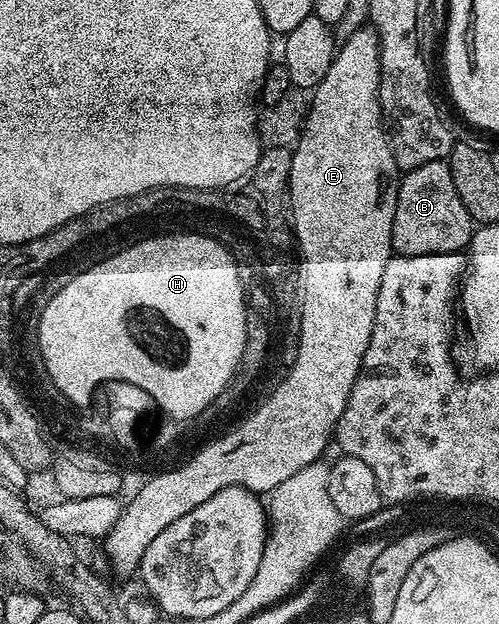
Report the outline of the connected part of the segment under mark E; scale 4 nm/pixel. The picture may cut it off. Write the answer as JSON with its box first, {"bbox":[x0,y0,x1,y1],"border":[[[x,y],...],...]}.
{"bbox":[104,27,400,577],"border":[[[359,27],[355,29],[349,39],[337,46],[334,58],[332,59],[332,67],[328,67],[328,75],[324,75],[324,79],[320,79],[320,83],[312,90],[311,97],[314,98],[310,101],[310,109],[308,105],[308,108],[305,110],[304,120],[301,122],[300,132],[292,149],[289,181],[290,219],[292,222],[292,237],[296,243],[298,240],[298,249],[302,252],[303,261],[302,281],[300,280],[302,328],[298,335],[298,354],[295,355],[294,361],[296,367],[284,373],[284,376],[281,378],[283,381],[271,391],[270,398],[255,413],[248,414],[239,425],[237,422],[237,424],[230,428],[226,439],[202,445],[182,465],[150,478],[137,491],[130,503],[128,501],[123,506],[122,513],[118,517],[116,524],[113,525],[113,529],[104,538],[108,559],[120,576],[130,577],[133,575],[134,577],[136,570],[142,563],[143,553],[148,549],[148,545],[152,543],[152,539],[156,539],[156,536],[160,535],[160,532],[174,523],[176,519],[180,519],[188,511],[192,511],[193,508],[207,502],[213,495],[216,495],[217,491],[222,491],[226,488],[244,488],[257,495],[268,495],[276,487],[280,487],[280,483],[284,483],[284,479],[288,479],[288,475],[296,475],[296,471],[300,471],[300,467],[308,467],[308,463],[319,460],[323,456],[322,452],[325,451],[326,444],[329,441],[331,444],[338,428],[338,420],[344,415],[344,409],[352,395],[352,387],[356,383],[359,371],[362,369],[364,351],[368,351],[368,343],[372,339],[372,323],[376,319],[376,295],[380,291],[380,279],[384,279],[384,267],[390,262],[392,256],[390,247],[392,243],[392,219],[396,215],[396,195],[398,194],[400,170],[398,164],[394,162],[394,156],[390,150],[390,139],[382,119],[382,108],[378,98],[379,91],[380,51],[378,50],[378,35],[374,32],[373,28]]]}

